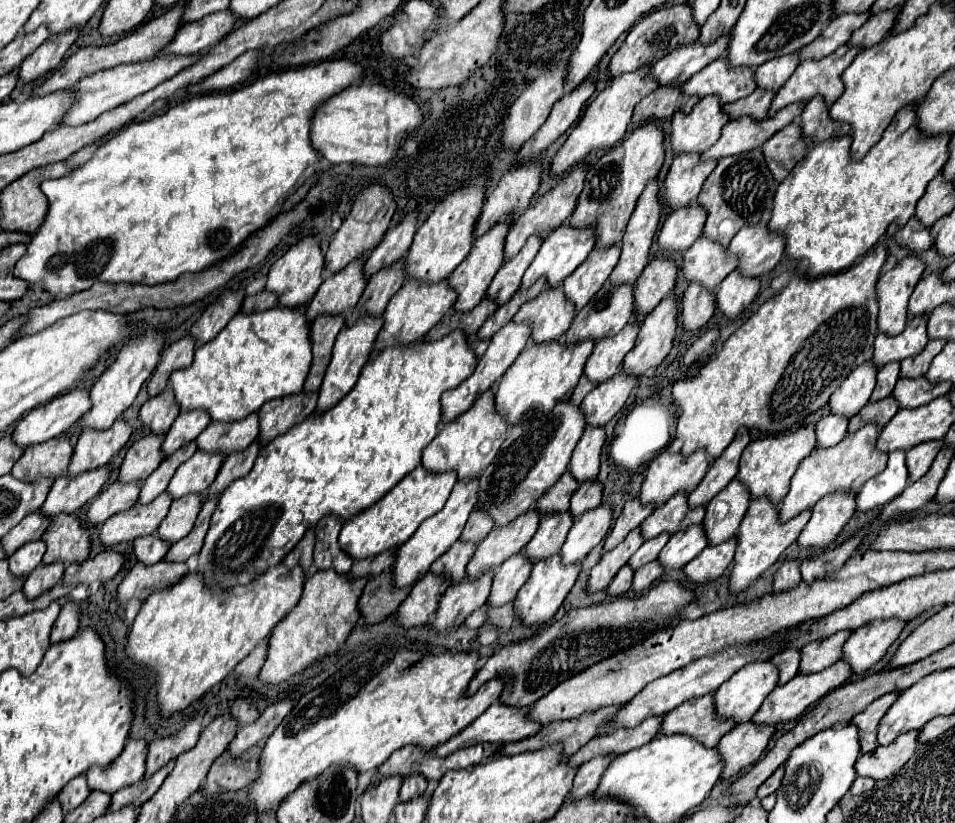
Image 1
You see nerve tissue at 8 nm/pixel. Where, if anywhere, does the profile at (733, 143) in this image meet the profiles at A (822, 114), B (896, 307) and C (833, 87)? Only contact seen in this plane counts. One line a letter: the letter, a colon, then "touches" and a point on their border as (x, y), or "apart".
A: touches (802, 111)
B: apart
C: touches (787, 105)

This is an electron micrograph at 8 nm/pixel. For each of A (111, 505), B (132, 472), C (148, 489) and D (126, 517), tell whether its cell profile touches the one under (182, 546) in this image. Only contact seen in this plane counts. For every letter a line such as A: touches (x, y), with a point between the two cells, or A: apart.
A: apart
B: apart
C: apart
D: apart

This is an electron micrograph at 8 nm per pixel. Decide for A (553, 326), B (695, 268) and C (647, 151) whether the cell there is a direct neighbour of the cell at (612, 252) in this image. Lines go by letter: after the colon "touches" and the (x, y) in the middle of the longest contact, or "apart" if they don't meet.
A: touches (568, 297)
B: apart
C: touches (608, 246)

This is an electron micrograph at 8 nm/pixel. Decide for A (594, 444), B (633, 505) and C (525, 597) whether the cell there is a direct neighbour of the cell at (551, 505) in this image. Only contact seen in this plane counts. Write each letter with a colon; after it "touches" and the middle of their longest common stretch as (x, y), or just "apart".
A: touches (573, 476)
B: apart
C: apart

